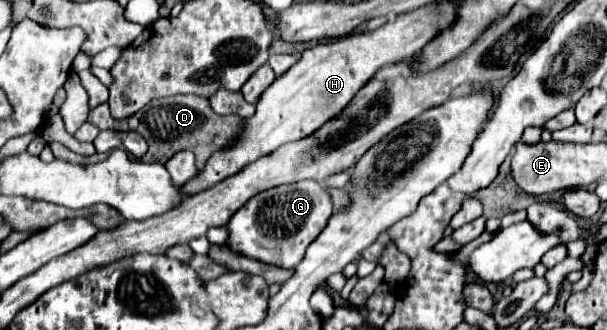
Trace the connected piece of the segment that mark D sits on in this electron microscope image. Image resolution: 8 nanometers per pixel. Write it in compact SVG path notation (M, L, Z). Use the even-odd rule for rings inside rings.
M174 95L164 99L154 99L146 113L142 115L140 123L140 135L148 143L148 153L142 157L142 161L150 163L166 163L174 153L178 151L192 151L196 157L196 167L204 169L204 163L212 153L226 147L232 137L238 135L242 119L234 115L216 115L210 109L208 99L198 95Z

